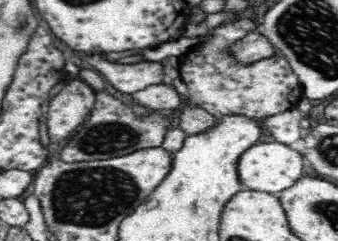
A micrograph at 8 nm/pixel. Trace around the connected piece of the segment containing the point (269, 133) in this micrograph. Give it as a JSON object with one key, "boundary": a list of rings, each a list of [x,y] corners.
{"boundary":[[[296,108],[260,119],[259,124],[266,138],[289,145],[305,135],[304,129],[300,127],[303,117]]]}

